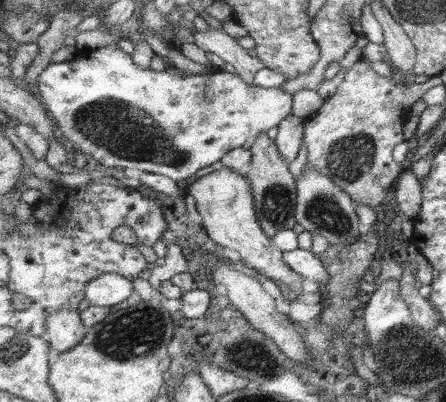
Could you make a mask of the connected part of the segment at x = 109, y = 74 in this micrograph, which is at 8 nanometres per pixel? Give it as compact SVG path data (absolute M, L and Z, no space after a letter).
M111 45L103 46L102 49L82 50L77 55L77 58L68 62L52 63L41 73L36 85L40 94L39 99L44 103L51 118L54 120L59 134L68 144L74 143L75 146L79 146L79 151L91 154L95 160L99 160L105 166L120 169L133 168L143 172L163 174L177 182L185 180L185 178L191 178L199 170L221 161L227 152L241 148L245 142L251 141L260 132L279 126L293 112L293 95L283 91L281 87L263 88L262 86L251 85L235 72L231 73L222 70L211 70L202 75L180 75L167 70L155 71L149 67L138 66L132 54L127 54L121 48L113 48Z

